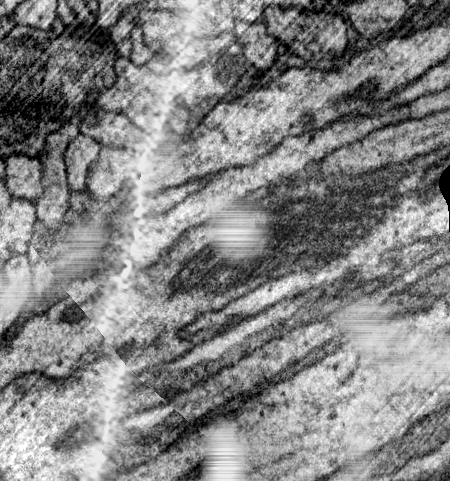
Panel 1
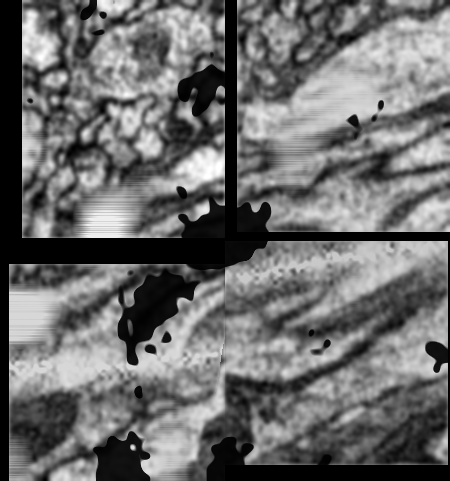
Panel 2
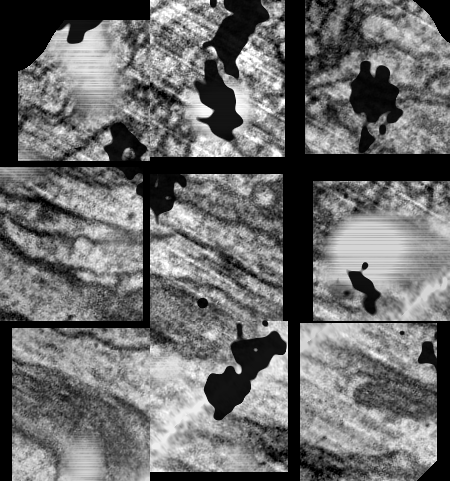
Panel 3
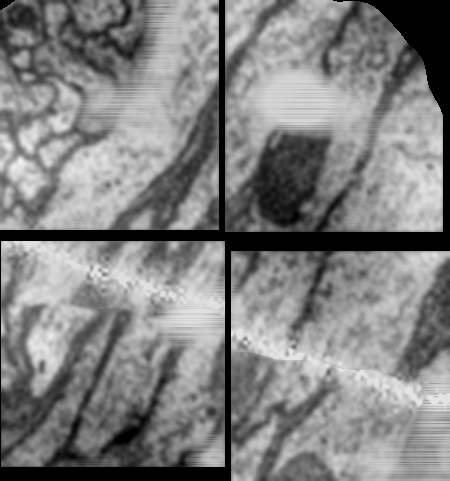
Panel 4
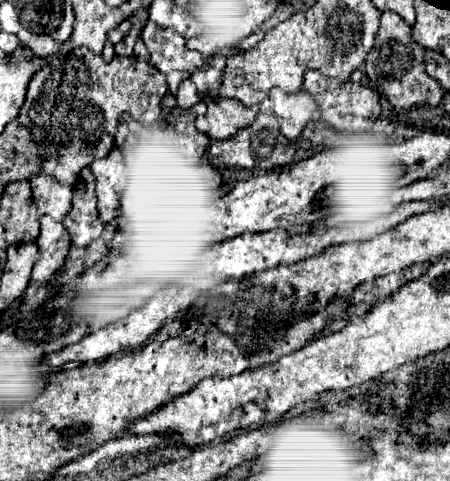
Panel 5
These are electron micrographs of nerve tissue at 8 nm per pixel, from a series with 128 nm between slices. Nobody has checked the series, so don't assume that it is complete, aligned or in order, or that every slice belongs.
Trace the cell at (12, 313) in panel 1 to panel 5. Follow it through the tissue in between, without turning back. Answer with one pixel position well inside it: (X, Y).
(16, 273)

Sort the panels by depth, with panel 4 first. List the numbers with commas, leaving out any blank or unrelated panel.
4, 2, 3, 5, 1

